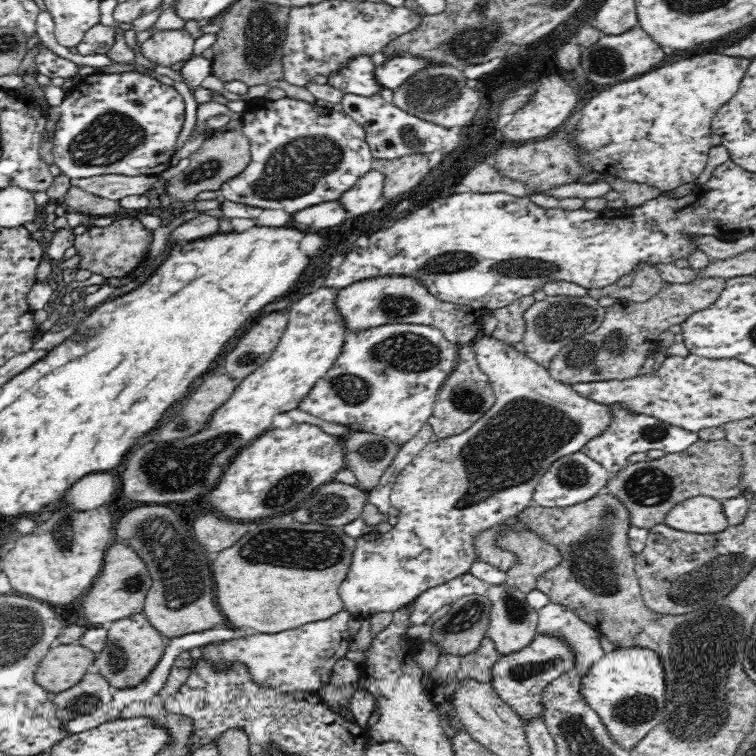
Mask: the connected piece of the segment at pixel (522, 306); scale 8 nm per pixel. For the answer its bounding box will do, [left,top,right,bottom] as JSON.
[490,295,536,346]

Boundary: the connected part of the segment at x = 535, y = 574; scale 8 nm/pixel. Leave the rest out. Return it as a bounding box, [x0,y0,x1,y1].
[495,529,562,594]

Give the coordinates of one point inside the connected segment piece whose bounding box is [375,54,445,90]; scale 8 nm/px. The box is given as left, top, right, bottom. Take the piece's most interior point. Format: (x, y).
(395, 70)

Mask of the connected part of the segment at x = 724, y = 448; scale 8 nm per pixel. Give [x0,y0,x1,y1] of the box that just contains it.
[604,438,744,530]

